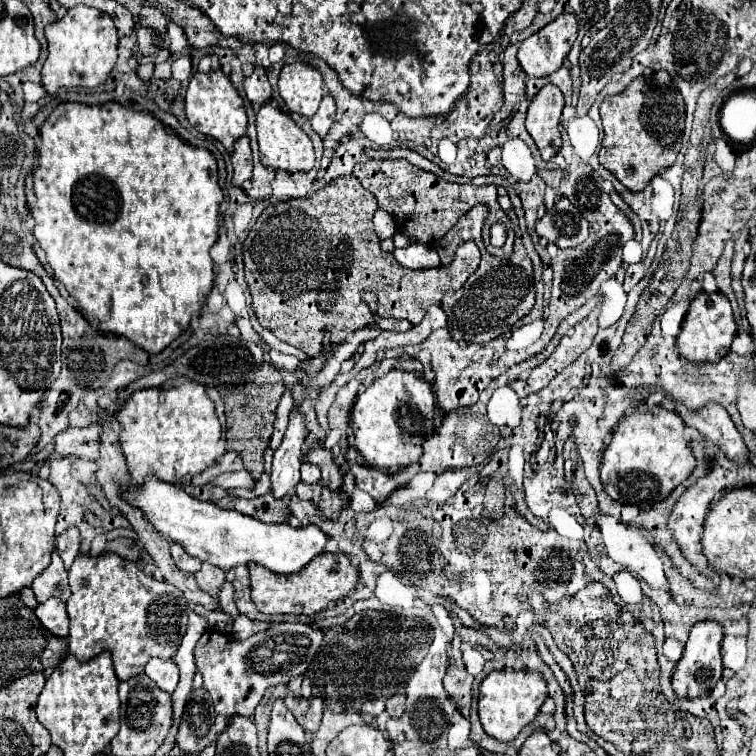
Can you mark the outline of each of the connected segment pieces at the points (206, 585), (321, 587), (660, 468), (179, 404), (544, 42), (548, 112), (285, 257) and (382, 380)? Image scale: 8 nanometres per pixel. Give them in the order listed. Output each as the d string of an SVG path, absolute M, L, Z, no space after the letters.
M203 562L202 567L195 573L197 583L201 583L201 587L207 593L217 595L219 587L225 583L225 571L221 571L219 567L211 565L211 563Z
M323 553L293 575L277 575L261 567L259 563L249 565L251 599L263 613L291 613L291 615L315 615L325 611L337 599L351 593L357 585L357 569L349 563L349 557L339 553Z
M655 403L637 405L631 415L625 415L619 421L613 439L603 453L601 481L605 491L621 505L651 507L665 501L697 465L683 431L685 425L675 411Z
M185 381L173 389L139 389L135 391L115 413L115 419L121 425L119 441L129 467L129 473L135 483L143 483L145 475L157 475L167 483L187 487L190 478L213 465L217 457L225 453L225 435L221 419L221 401L209 397L209 389L201 383Z
M559 15L547 27L543 27L521 43L517 53L521 69L531 77L547 77L555 73L571 51L571 45L577 39L577 31L579 25L575 15Z
M545 85L531 101L527 111L527 131L533 137L541 157L549 161L561 147L559 117L563 111L563 93L557 85Z
M345 175L333 179L323 189L311 193L303 199L289 199L275 205L267 205L261 217L255 221L247 239L243 241L243 263L245 281L251 291L251 307L261 323L261 327L273 331L285 343L307 353L307 357L317 357L323 345L323 331L329 333L331 343L341 343L347 333L365 327L371 321L371 309L361 301L361 291L375 291L379 305L375 315L407 319L411 323L421 323L431 305L439 305L449 289L459 289L469 275L479 267L479 247L473 241L459 245L455 259L445 267L435 269L407 269L397 263L397 259L381 251L377 233L373 229L373 213L377 201L361 187L355 175Z
M391 369L387 375L375 379L363 393L357 395L351 413L351 429L355 447L361 457L379 469L403 469L417 463L423 441L433 433L435 397L431 385L417 373Z

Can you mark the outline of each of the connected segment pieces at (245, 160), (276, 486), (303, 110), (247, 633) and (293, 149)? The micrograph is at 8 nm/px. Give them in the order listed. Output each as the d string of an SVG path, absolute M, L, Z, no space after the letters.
M247 135L237 139L233 155L231 155L231 163L233 163L233 185L241 187L245 181L251 179L251 169L253 169L251 147L249 147L249 137Z
M295 404L291 417L289 417L289 427L283 437L281 447L275 451L273 457L273 471L271 471L271 491L275 497L285 497L295 489L295 485L301 481L299 479L299 467L303 463L303 445L305 445L305 425L303 425L303 413L301 407Z
M305 63L283 65L279 75L279 95L289 111L313 117L325 95L323 75Z
M239 615L235 619L235 625L233 625L233 637L245 639L245 637L251 637L253 633L259 633L259 631L265 631L265 629L269 629L267 621L251 621L245 615Z
M263 105L257 113L257 139L259 139L261 163L269 169L275 171L283 169L287 173L297 173L297 171L311 171L315 165L315 153L307 133L301 127L297 127L289 115L281 113L271 105Z

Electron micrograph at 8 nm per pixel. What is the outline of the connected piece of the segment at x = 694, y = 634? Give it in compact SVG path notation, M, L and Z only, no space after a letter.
M705 619L693 625L683 657L677 663L677 671L671 679L673 689L679 697L699 697L709 693L715 683L721 679L723 673L723 663L721 663L721 639L723 639L723 627L713 621L713 619Z

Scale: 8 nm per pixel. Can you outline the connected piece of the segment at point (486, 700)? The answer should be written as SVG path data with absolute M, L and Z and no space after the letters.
M491 671L479 687L479 719L487 735L497 741L513 741L519 731L535 719L547 699L547 683L537 671Z

